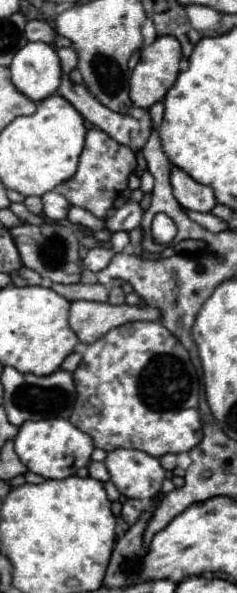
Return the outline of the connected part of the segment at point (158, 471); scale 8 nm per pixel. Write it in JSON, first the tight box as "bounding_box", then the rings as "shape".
{"bounding_box":[106,449,164,499],"shape":[[[114,449],[106,457],[112,483],[124,497],[152,499],[164,481],[164,469],[156,457],[136,449]]]}

